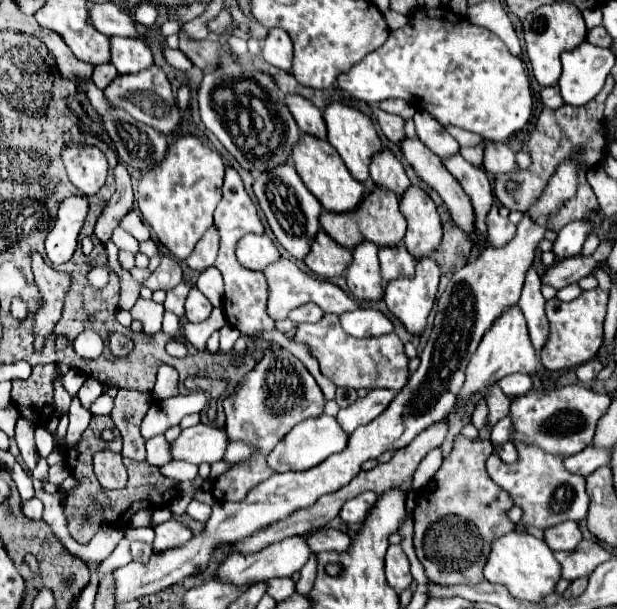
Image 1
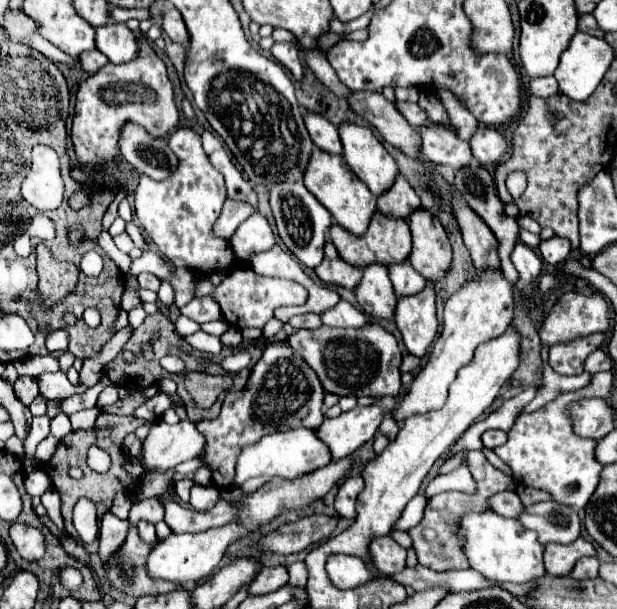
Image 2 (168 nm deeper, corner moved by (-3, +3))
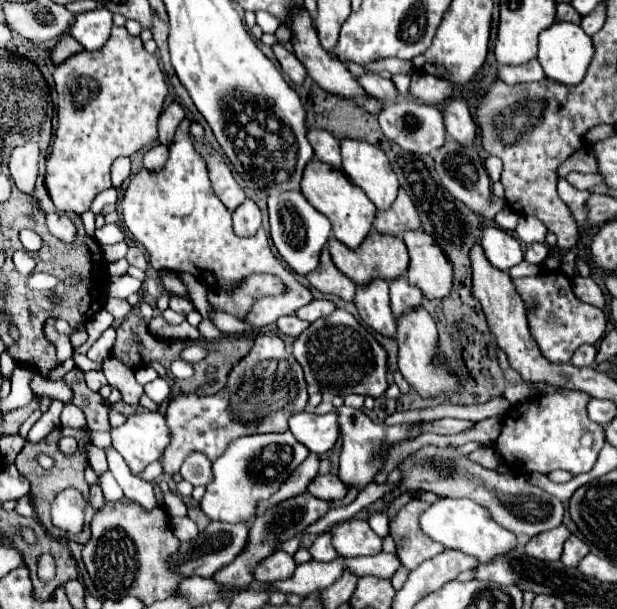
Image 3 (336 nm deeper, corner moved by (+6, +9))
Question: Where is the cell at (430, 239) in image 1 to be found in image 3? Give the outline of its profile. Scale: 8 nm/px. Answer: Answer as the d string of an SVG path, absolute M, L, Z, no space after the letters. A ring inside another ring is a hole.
M422 228L404 234L404 242L410 254L410 266L406 278L412 286L418 286L426 298L442 298L452 286L450 260L438 250L434 238Z

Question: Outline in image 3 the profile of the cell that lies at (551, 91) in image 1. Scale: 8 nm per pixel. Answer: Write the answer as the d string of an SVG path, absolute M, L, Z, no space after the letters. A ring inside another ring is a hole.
M538 60L526 62L522 66L500 66L498 76L502 82L516 86L516 84L530 84L530 82L540 82L544 80L544 70Z

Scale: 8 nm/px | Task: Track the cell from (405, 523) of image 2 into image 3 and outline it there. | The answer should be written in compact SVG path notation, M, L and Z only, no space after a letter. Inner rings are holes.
M376 512L376 514L372 514L370 516L370 520L368 520L368 524L372 526L372 530L374 532L378 532L380 534L380 538L384 538L386 534L388 534L388 524L390 524L390 520L388 520L388 516L386 514L382 514L382 512Z

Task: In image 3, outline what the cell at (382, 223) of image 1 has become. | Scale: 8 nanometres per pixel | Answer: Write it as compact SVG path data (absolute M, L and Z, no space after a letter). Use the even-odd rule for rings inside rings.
M370 230L366 240L356 250L350 250L336 238L328 240L328 250L330 250L330 256L332 256L336 268L342 270L356 284L366 284L372 278L382 278L382 280L390 282L390 280L402 276L408 268L408 252L406 252L404 240L396 238L392 234L378 234L378 230Z

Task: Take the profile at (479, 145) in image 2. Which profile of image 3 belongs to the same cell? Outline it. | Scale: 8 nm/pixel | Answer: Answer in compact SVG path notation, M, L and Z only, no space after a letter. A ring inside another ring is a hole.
M452 98L444 104L444 124L448 136L452 136L462 146L474 146L478 124L472 120L468 104L464 98Z

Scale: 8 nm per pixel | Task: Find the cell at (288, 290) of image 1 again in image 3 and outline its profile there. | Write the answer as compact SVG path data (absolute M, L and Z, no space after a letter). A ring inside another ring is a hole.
M184 118L178 124L170 148L170 158L160 172L140 170L130 176L130 184L124 192L122 214L124 224L140 242L148 254L150 264L156 270L170 272L190 272L196 278L206 278L206 286L232 286L246 278L248 274L268 272L280 276L286 282L288 294L278 298L260 298L246 320L254 324L254 328L268 326L276 322L280 316L294 314L298 308L310 304L314 300L312 292L302 286L290 268L286 268L270 250L270 242L266 232L260 228L256 236L238 238L232 232L230 210L216 198L208 168L202 156L194 150L190 140L190 120Z

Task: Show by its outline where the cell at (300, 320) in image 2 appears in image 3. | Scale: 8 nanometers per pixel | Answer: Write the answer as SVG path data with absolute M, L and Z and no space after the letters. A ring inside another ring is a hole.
M296 314L282 316L282 318L278 318L276 324L278 324L280 332L284 332L284 334L288 334L288 336L298 336L298 334L302 334L302 332L308 328L308 322L302 320L302 318L298 318Z

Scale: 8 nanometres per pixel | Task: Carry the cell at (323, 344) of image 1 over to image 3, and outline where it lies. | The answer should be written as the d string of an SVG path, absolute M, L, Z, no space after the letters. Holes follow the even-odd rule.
M336 310L332 316L320 318L308 326L294 340L294 358L304 368L306 382L312 388L318 388L326 394L362 394L378 398L388 388L388 368L386 368L386 350L372 336L372 332L362 326L352 314ZM366 390L366 392L352 392Z

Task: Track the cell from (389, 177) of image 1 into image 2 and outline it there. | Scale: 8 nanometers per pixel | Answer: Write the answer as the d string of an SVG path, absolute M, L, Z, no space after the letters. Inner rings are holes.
M397 176L395 184L377 200L377 210L381 214L391 218L403 218L403 220L407 220L411 212L419 210L419 206L421 206L419 196L403 176Z

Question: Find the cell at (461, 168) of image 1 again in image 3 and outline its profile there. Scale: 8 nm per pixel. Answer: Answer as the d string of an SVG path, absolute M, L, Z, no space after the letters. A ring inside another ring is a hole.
M398 100L394 106L384 106L382 112L378 114L378 120L380 120L380 128L384 136L412 154L430 154L432 150L438 150L446 142L446 128L444 128L442 112L424 102Z

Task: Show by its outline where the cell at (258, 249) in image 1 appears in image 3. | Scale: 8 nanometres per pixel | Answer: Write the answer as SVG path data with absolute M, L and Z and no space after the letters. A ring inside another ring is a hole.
M246 200L242 206L238 206L234 210L232 218L234 218L234 234L240 236L240 238L254 236L262 226L260 208L252 200Z

